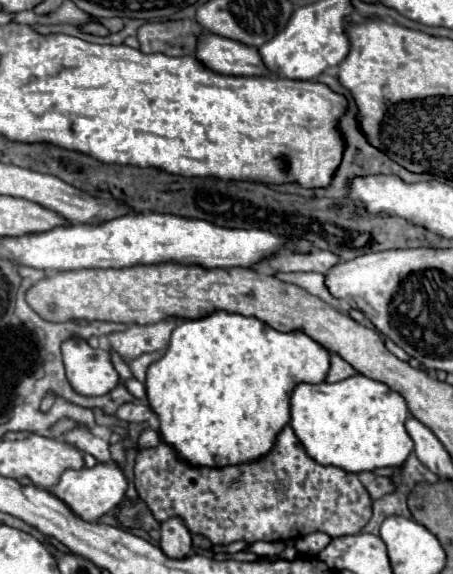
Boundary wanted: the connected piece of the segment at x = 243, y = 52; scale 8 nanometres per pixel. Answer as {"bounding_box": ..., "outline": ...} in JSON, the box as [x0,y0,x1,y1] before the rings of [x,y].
{"bounding_box":[197,34,271,76],"outline":[[[203,34],[197,48],[197,60],[207,68],[219,74],[229,76],[267,76],[271,74],[263,60],[259,58],[259,50],[255,46],[243,46],[241,42],[219,38],[215,34]]]}

